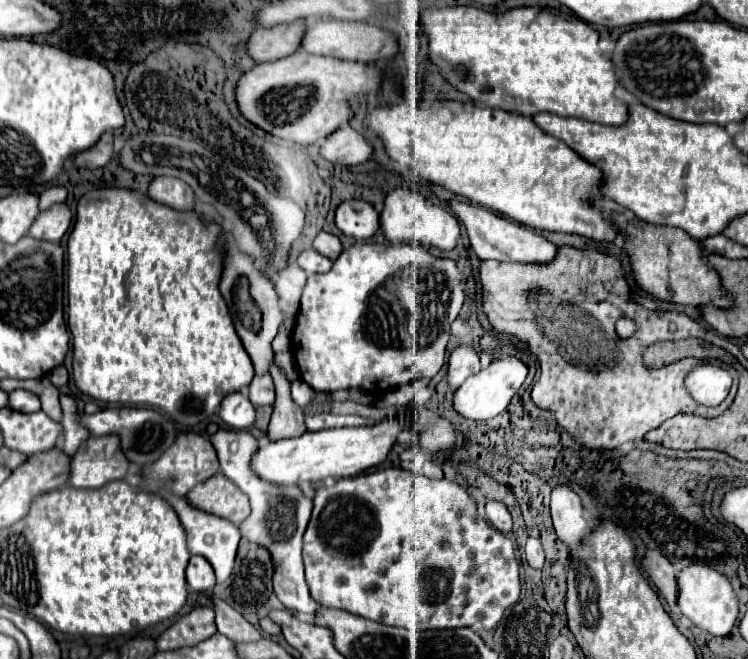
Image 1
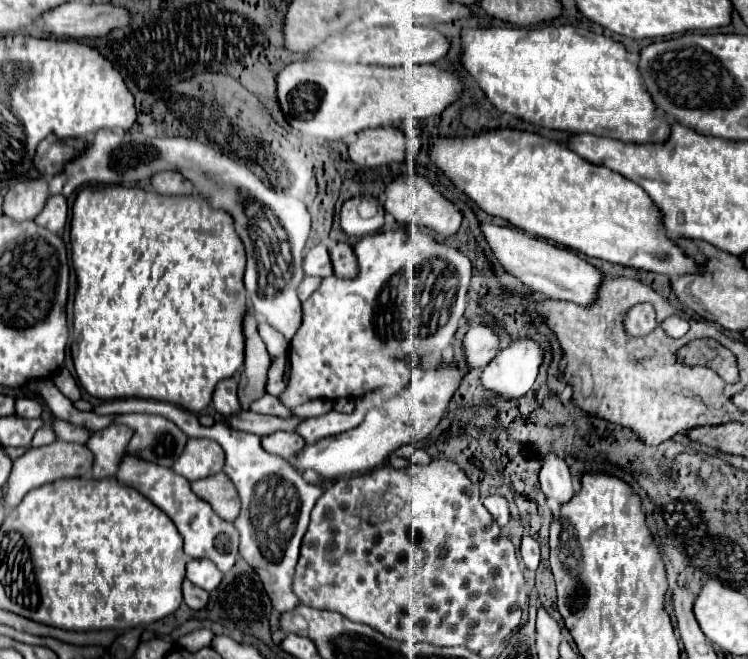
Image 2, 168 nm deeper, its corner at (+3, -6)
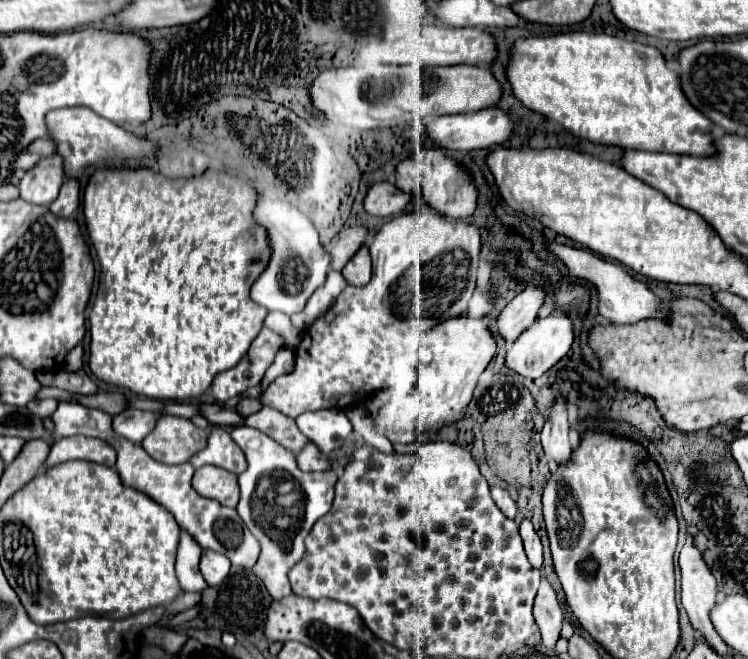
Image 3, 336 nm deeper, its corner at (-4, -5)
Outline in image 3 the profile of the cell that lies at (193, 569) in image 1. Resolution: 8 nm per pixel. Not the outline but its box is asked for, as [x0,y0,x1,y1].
[199,550,231,586]

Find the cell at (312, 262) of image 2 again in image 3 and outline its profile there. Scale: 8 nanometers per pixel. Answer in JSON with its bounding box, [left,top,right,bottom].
[327,228,367,270]

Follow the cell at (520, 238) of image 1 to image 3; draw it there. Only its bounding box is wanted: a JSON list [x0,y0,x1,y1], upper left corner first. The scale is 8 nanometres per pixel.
[549,242,669,324]

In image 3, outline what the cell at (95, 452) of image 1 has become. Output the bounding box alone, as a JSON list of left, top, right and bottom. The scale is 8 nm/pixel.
[113,408,157,442]

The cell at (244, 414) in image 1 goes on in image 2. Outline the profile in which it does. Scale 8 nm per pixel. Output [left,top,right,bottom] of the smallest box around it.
[212,377,242,417]

